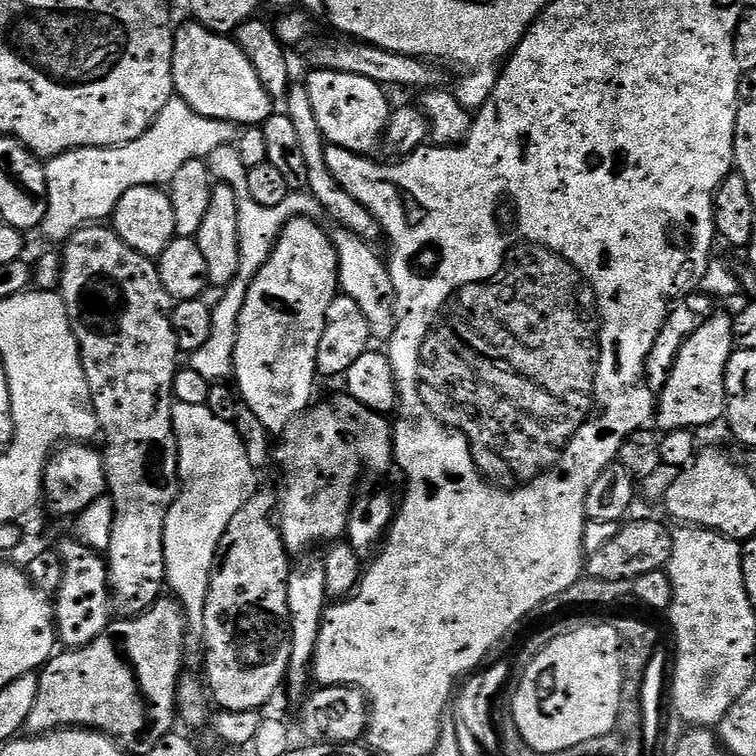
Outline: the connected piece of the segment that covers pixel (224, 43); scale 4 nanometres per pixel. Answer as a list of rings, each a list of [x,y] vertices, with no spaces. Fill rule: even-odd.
[[[195,22],[175,29],[174,54],[172,55],[172,87],[175,95],[184,100],[198,114],[208,119],[225,120],[233,126],[262,126],[274,115],[274,98],[264,89],[250,58],[241,50],[231,35],[211,32]]]

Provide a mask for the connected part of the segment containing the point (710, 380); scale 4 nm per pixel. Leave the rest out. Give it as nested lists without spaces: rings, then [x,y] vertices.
[[[714,314],[690,334],[672,368],[672,377],[664,383],[658,396],[654,424],[661,433],[687,428],[701,430],[725,415],[728,395],[724,389],[724,375],[733,351],[731,315]]]

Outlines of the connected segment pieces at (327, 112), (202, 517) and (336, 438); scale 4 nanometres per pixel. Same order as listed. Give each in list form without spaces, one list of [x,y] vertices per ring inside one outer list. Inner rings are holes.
[[[325,68],[309,71],[306,77],[310,102],[314,105],[314,115],[318,127],[322,129],[328,144],[337,144],[351,152],[372,154],[384,140],[388,119],[392,117],[393,105],[388,104],[388,96],[383,87],[370,78],[358,74],[331,72]]]
[[[173,403],[172,425],[176,431],[176,445],[180,455],[180,493],[172,504],[170,523],[164,531],[164,557],[168,575],[166,584],[170,592],[172,588],[171,595],[180,601],[185,613],[203,614],[206,610],[212,571],[216,569],[220,543],[231,519],[259,489],[259,473],[250,463],[248,448],[240,436],[239,429],[230,422],[222,422],[222,418],[216,417],[207,404],[186,406]]]
[[[341,394],[333,404],[318,404],[309,407],[299,427],[291,434],[285,435],[281,439],[285,440],[281,444],[277,443],[274,448],[274,460],[275,463],[276,460],[280,463],[285,484],[284,493],[281,491],[278,496],[278,523],[284,545],[292,558],[303,557],[303,552],[315,544],[327,545],[329,542],[339,541],[347,533],[348,516],[354,503],[352,491],[360,480],[360,464],[365,464],[368,468],[390,469],[394,464],[393,425],[387,415],[370,410],[347,394]]]

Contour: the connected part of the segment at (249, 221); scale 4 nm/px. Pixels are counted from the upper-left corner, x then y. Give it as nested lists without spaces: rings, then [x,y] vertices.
[[[235,143],[220,145],[206,159],[208,169],[212,171],[213,177],[221,184],[229,184],[236,191],[238,202],[238,250],[240,251],[240,265],[238,274],[223,289],[220,301],[215,301],[212,310],[212,333],[197,352],[191,353],[190,367],[198,370],[202,378],[210,382],[224,382],[233,375],[234,369],[232,359],[236,349],[236,331],[238,330],[238,318],[242,314],[242,306],[246,302],[246,294],[252,285],[252,279],[262,270],[262,266],[270,258],[272,247],[280,237],[280,231],[284,224],[290,222],[296,216],[311,216],[313,218],[321,215],[320,204],[307,191],[293,191],[279,206],[258,206],[254,198],[248,196],[246,190],[246,174],[248,167],[238,158],[238,150]]]

